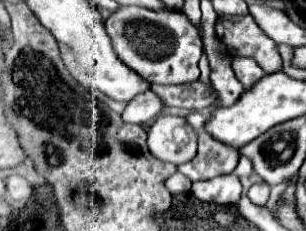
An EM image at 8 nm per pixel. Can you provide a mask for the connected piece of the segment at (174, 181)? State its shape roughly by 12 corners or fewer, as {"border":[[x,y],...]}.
{"border":[[173,173],[167,179],[167,189],[187,193],[191,181],[183,173]]}

